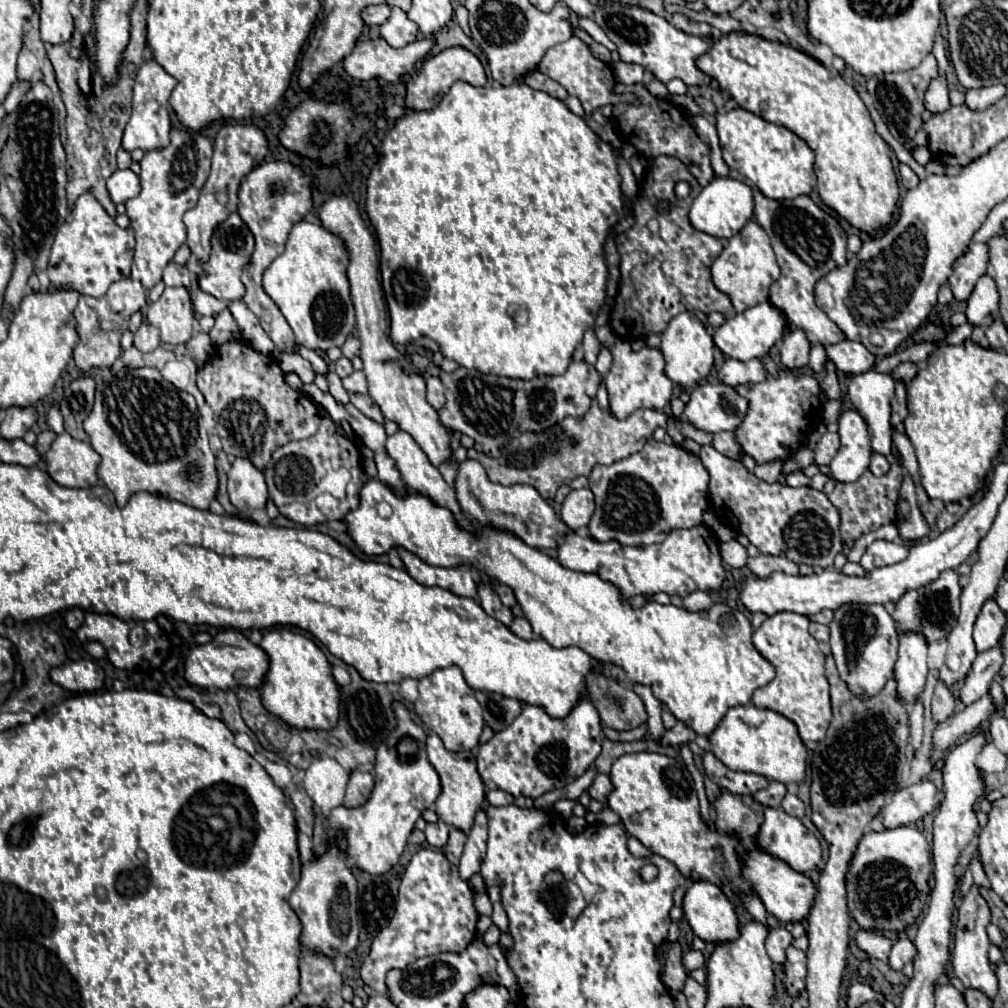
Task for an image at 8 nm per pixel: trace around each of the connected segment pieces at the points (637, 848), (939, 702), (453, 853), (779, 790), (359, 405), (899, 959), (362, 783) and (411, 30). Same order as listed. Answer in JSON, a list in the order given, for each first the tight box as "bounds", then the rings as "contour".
[{"bounds":[627,836,651,858],"contour":[[[629,836],[629,840],[627,840],[627,848],[629,848],[629,852],[635,854],[635,856],[643,856],[643,858],[649,858],[649,856],[651,856],[651,852],[649,852],[637,838],[633,838],[633,836]]]},{"bounds":[931,682,955,722],"contour":[[[937,682],[935,694],[933,694],[933,704],[931,704],[931,714],[933,722],[945,722],[949,716],[955,712],[955,698],[951,694],[951,688],[943,682]]]},{"bounds":[443,828,467,864],"contour":[[[451,828],[449,830],[449,840],[447,844],[443,846],[443,854],[447,854],[447,860],[451,864],[459,864],[459,858],[461,858],[461,852],[463,852],[463,846],[465,846],[465,840],[467,840],[467,834],[459,828]]]},{"bounds":[753,782,785,808],"contour":[[[771,782],[765,790],[759,790],[753,794],[753,798],[761,806],[771,806],[771,808],[779,808],[783,796],[785,796],[785,786],[781,782]]]},{"bounds":[349,394,385,424],"contour":[[[349,394],[349,398],[351,398],[351,404],[353,404],[357,410],[361,410],[365,416],[369,416],[371,420],[375,420],[375,422],[379,422],[379,424],[385,422],[379,406],[375,406],[375,402],[373,402],[367,394]]]},{"bounds":[889,938,917,970],"contour":[[[899,938],[893,948],[891,948],[891,954],[889,954],[889,966],[893,970],[901,970],[907,962],[913,962],[917,950],[915,950],[915,944],[909,940],[909,938]]]},{"bounds":[345,770,373,808],"contour":[[[353,770],[351,778],[349,778],[349,786],[347,786],[347,794],[345,794],[345,806],[347,808],[357,808],[363,806],[373,790],[373,776],[369,772],[361,772],[361,770]]]},{"bounds":[381,8,419,48],"contour":[[[393,8],[391,18],[385,24],[381,24],[381,36],[393,48],[403,48],[403,46],[415,42],[417,32],[419,32],[417,24],[413,20],[409,20],[401,8]]]}]

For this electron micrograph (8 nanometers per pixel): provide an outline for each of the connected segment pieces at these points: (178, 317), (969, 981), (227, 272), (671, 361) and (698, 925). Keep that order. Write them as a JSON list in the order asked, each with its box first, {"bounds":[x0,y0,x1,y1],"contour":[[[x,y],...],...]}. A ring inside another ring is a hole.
[{"bounds":[147,286,193,344],"contour":[[[183,286],[165,288],[161,298],[147,310],[149,324],[161,330],[161,342],[185,344],[193,334],[193,312],[189,290]]]},{"bounds":[951,884,997,998],"contour":[[[973,884],[971,890],[965,894],[963,904],[959,906],[959,922],[955,928],[955,948],[951,954],[951,962],[953,962],[953,970],[955,976],[961,978],[965,988],[977,988],[983,990],[987,994],[987,998],[995,998],[997,994],[997,976],[991,970],[989,958],[987,958],[987,950],[989,950],[989,938],[987,938],[987,924],[991,922],[991,910],[985,902],[985,898],[979,892],[979,886]]]},{"bounds":[199,214,255,302],"contour":[[[231,214],[225,222],[221,222],[215,232],[213,232],[213,240],[211,240],[211,258],[209,262],[205,262],[205,270],[207,276],[203,276],[199,280],[199,288],[223,302],[233,302],[233,300],[241,300],[245,294],[245,286],[241,282],[241,272],[243,268],[249,264],[253,248],[255,248],[255,238],[251,234],[251,230],[247,228],[247,224],[241,220],[239,214]]]},{"bounds":[659,312,713,386],"contour":[[[683,312],[677,314],[667,330],[661,334],[661,346],[659,346],[663,358],[665,358],[665,374],[671,382],[679,384],[679,386],[695,386],[699,380],[707,378],[709,370],[713,368],[713,330],[711,326],[707,326],[705,322],[697,320],[693,316],[693,312]]]},{"bounds":[683,882,739,942],"contour":[[[693,882],[685,892],[683,912],[695,936],[705,942],[733,942],[739,938],[735,906],[723,890],[711,882]]]}]

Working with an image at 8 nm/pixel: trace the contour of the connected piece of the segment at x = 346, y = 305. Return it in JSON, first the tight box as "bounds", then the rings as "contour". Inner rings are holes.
{"bounds":[263,220,355,350],"contour":[[[301,220],[287,238],[285,252],[271,262],[263,274],[263,288],[279,306],[297,342],[311,350],[329,350],[343,346],[355,328],[355,310],[347,282],[349,254],[343,242],[321,224]]]}

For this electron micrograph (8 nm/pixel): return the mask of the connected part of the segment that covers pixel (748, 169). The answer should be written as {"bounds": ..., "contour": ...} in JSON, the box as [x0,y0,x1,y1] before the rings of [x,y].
{"bounds":[715,108,815,200],"contour":[[[733,108],[729,112],[715,116],[715,126],[721,140],[723,160],[729,164],[739,164],[739,172],[751,180],[767,198],[785,200],[809,194],[815,186],[815,154],[813,150],[785,126],[771,124],[749,110]]]}

